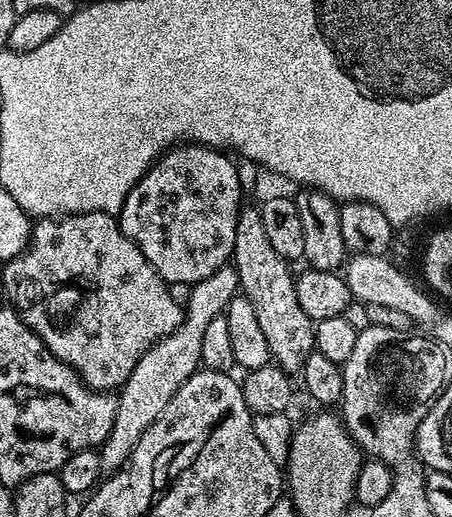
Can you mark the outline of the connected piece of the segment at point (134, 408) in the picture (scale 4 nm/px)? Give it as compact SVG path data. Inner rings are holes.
M231 264L223 265L211 272L211 276L192 283L192 288L191 300L183 307L179 328L175 328L175 332L160 338L151 349L146 350L139 364L135 364L131 376L127 376L127 380L119 388L115 424L111 424L111 432L107 432L107 438L99 447L102 471L115 471L127 461L131 452L135 452L135 444L139 444L139 436L143 436L143 432L147 432L147 428L155 424L159 412L163 412L163 408L171 404L171 396L175 396L175 392L179 392L179 388L183 388L186 380L201 366L199 344L203 332L211 325L211 320L215 320L215 316L224 314L230 300L238 297L237 269Z

